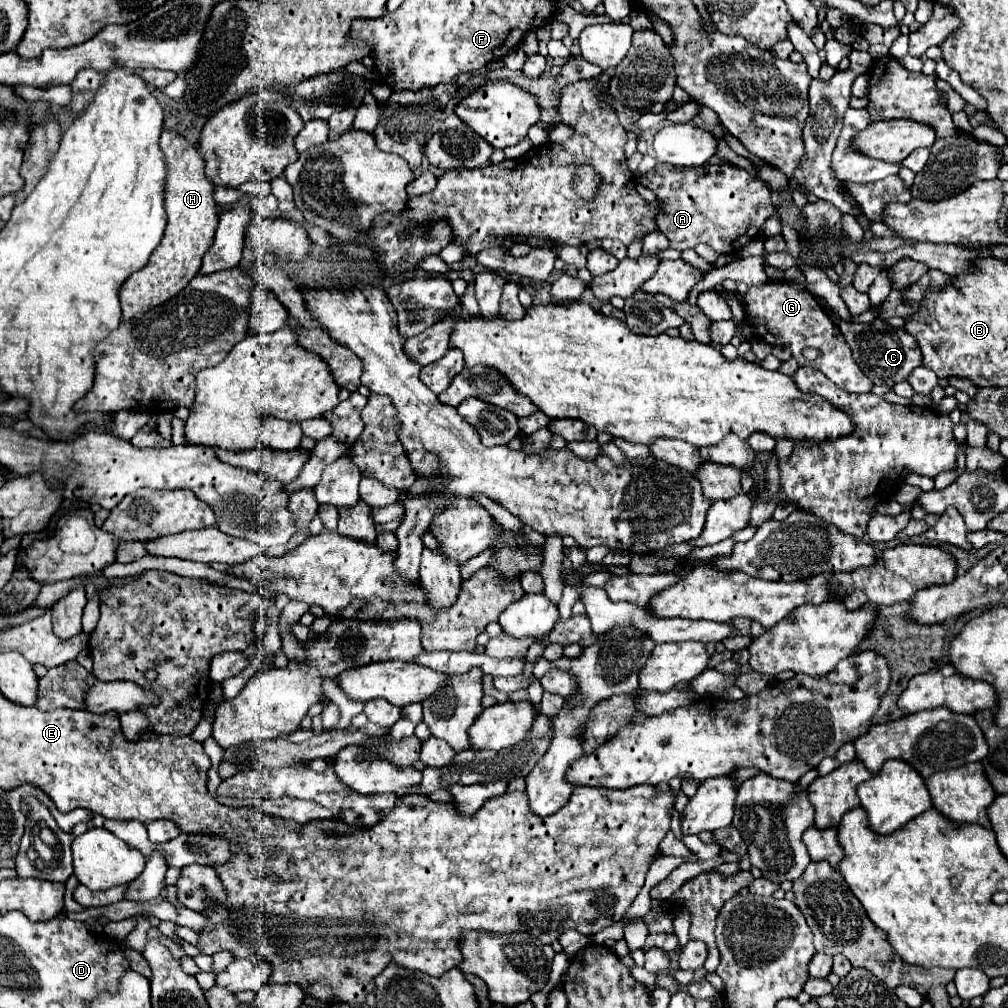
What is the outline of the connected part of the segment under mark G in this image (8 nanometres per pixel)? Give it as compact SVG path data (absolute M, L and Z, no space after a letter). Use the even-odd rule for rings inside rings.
M767 281L759 287L751 287L747 293L723 293L721 287L715 287L715 291L725 299L735 297L741 303L745 319L753 327L755 335L769 345L789 347L799 365L803 367L811 365L819 369L825 377L829 377L835 385L839 385L845 391L869 393L873 389L873 381L865 377L861 367L853 361L851 349L845 343L839 327L831 321L831 317L819 305L819 301L811 293L807 293L807 289L803 289L801 285L789 281ZM807 347L819 351L819 357L815 361L807 361L803 357L803 349Z

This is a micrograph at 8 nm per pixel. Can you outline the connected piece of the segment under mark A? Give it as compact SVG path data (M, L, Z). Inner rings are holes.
M717 155L701 167L657 165L640 176L639 184L651 189L663 205L657 227L669 237L671 247L679 251L707 243L723 255L735 253L751 241L759 233L763 221L775 213L769 189L745 169Z

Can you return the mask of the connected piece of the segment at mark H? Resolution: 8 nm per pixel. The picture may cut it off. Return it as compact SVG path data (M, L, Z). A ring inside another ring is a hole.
M163 129L161 149L169 165L165 193L165 211L169 221L163 241L153 251L149 263L143 269L135 271L119 289L123 319L141 317L141 313L149 311L151 307L175 297L191 281L191 277L199 273L201 259L211 247L219 223L219 211L213 199L215 185L205 177L205 161L199 155L199 149L173 129Z

